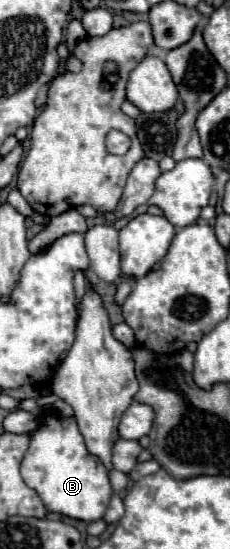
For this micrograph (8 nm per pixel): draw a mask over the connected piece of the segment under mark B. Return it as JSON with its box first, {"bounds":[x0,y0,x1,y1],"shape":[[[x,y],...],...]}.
{"bounds":[21,412,113,522],"shape":[[[57,412],[39,416],[39,426],[31,432],[29,448],[21,462],[21,476],[39,494],[49,512],[83,522],[101,520],[113,494],[107,470],[97,456],[87,452],[75,418],[61,418]]]}

